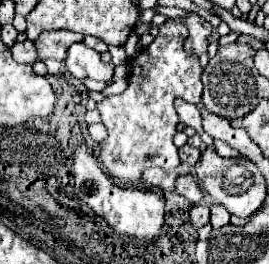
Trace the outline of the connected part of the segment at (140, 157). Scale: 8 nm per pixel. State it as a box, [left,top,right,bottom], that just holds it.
[98,20,202,184]

